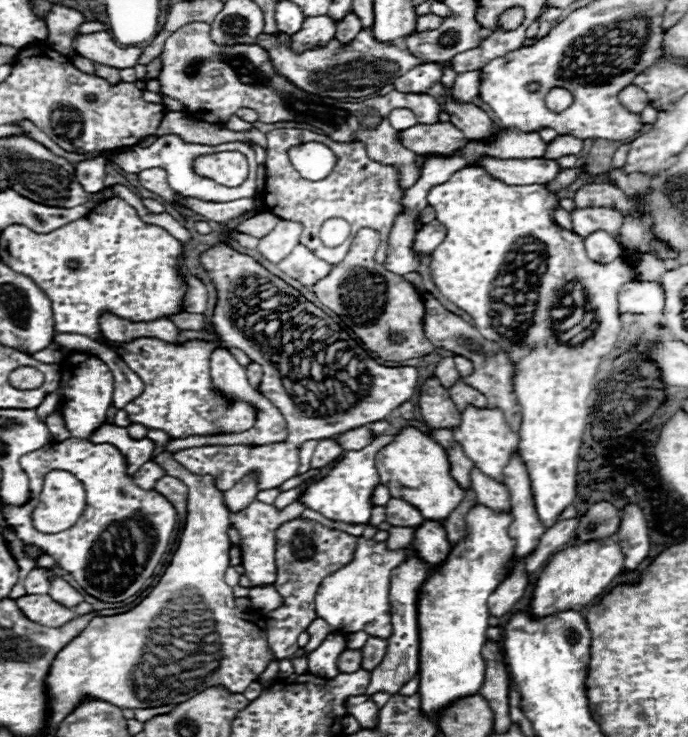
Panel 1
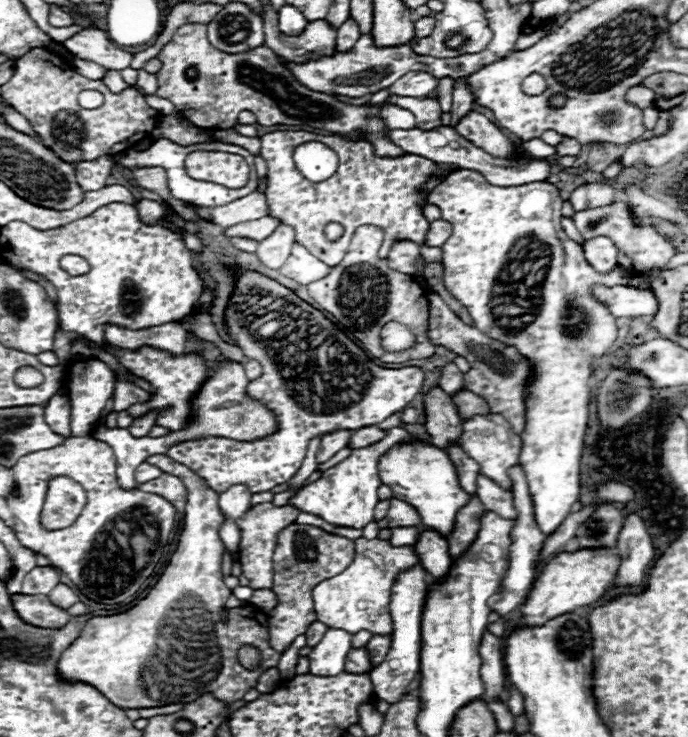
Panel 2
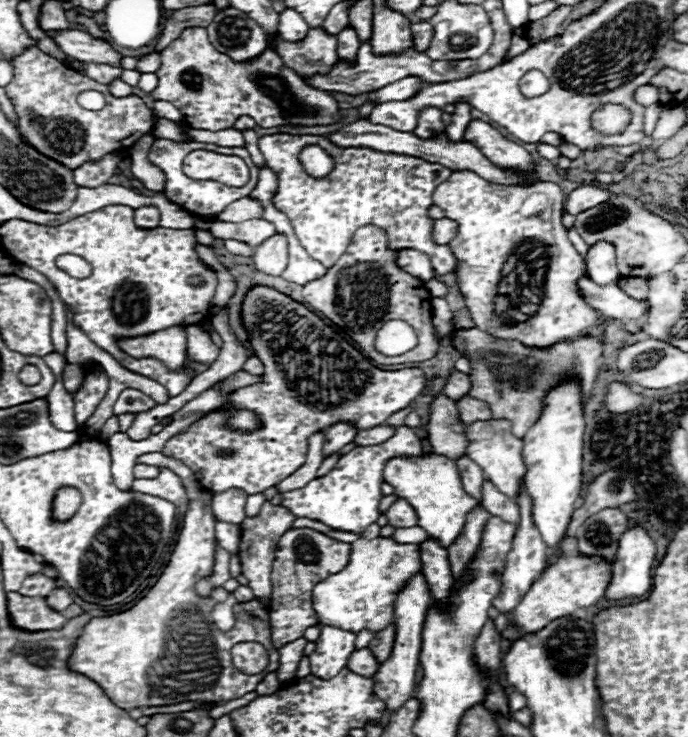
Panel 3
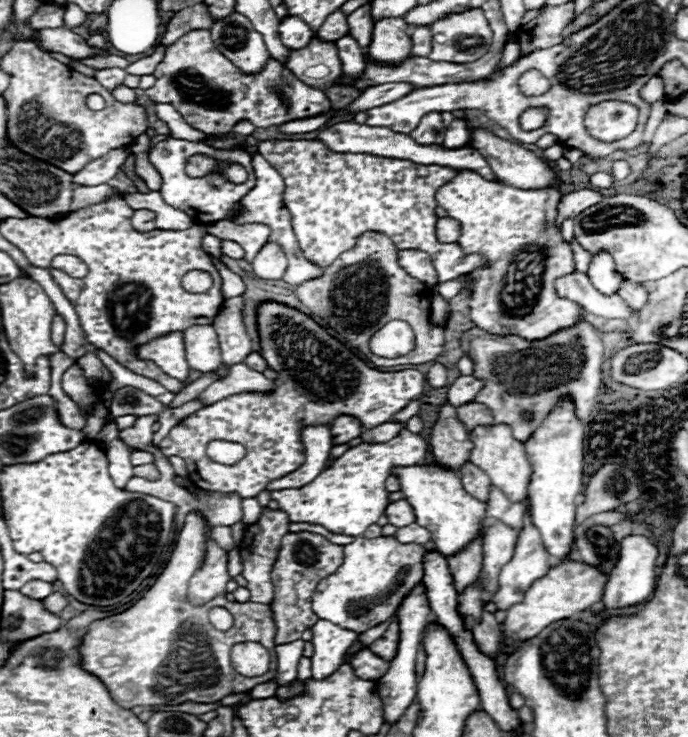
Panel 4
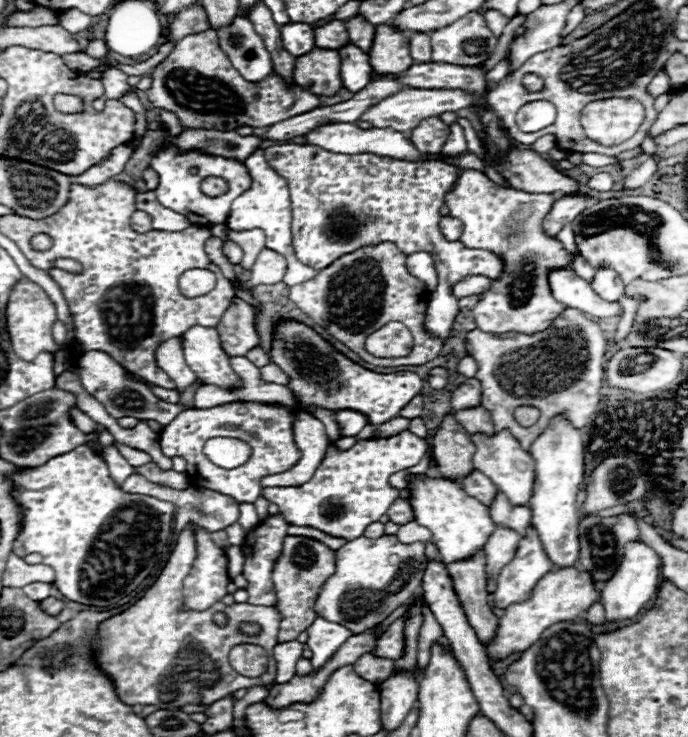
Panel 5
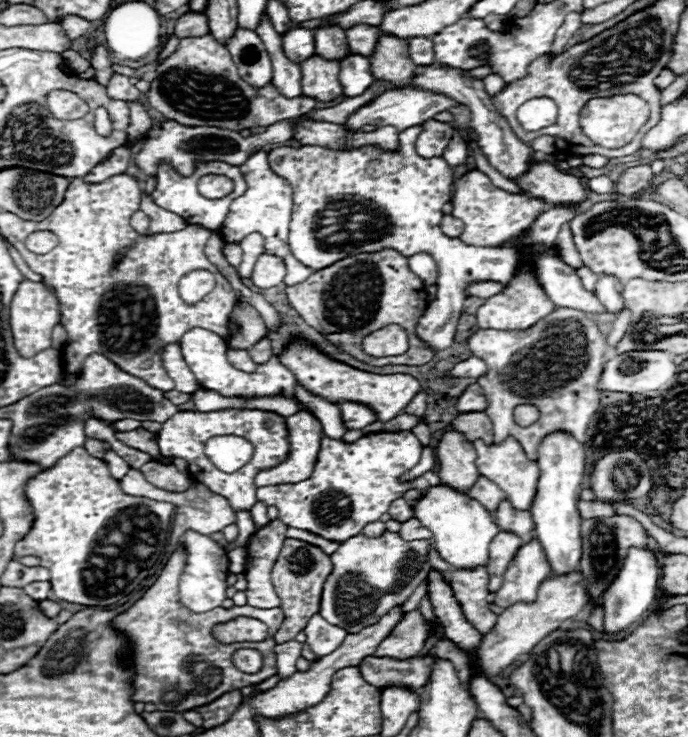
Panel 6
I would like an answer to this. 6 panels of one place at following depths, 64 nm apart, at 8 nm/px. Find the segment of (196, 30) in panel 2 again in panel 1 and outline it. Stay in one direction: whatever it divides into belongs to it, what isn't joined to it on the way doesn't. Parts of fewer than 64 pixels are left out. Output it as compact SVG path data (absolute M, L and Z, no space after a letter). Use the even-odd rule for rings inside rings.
M186 24L174 32L160 54L162 72L158 74L160 92L184 106L184 112L198 122L224 126L238 108L250 108L258 114L264 124L274 122L304 122L326 132L326 136L338 142L360 140L366 144L366 152L372 160L382 164L394 164L400 171L400 187L409 189L421 176L416 165L417 155L404 148L396 138L397 131L390 126L388 114L394 108L410 108L420 124L438 122L440 104L430 94L402 94L392 90L386 96L376 96L360 104L348 104L334 98L322 98L316 94L306 94L298 90L288 78L282 78L274 66L270 66L270 56L260 46L216 46L210 40L208 24Z

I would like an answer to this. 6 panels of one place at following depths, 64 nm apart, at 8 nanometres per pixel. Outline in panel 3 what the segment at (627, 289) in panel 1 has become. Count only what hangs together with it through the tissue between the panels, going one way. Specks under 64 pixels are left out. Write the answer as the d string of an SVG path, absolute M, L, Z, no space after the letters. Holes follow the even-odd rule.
M590 278L578 280L582 298L594 306L594 310L602 312L606 318L618 318L618 320L638 320L648 312L648 306L644 302L636 302L628 298L618 286L596 286Z

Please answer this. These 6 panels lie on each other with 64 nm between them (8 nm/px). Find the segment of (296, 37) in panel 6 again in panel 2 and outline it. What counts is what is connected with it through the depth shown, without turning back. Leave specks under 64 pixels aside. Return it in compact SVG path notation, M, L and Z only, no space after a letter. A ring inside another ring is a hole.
M286 4L284 8L278 10L278 28L286 36L298 36L306 28L306 18L302 16L302 12L296 6Z

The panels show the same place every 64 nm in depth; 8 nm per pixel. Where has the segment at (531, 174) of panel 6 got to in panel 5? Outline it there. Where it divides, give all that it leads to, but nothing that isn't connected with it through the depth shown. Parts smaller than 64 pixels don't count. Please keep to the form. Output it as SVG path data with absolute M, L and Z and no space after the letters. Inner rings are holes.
M514 148L502 166L496 166L508 184L516 190L530 194L580 194L578 182L556 170L548 160L544 160L534 150Z

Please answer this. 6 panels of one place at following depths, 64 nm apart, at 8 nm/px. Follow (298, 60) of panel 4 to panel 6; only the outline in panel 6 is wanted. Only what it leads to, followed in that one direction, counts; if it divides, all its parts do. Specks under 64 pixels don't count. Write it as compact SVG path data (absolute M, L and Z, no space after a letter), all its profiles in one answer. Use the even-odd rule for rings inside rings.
M312 56L300 66L302 70L302 90L318 102L332 102L342 96L340 86L340 64L336 60L328 62L320 56Z

